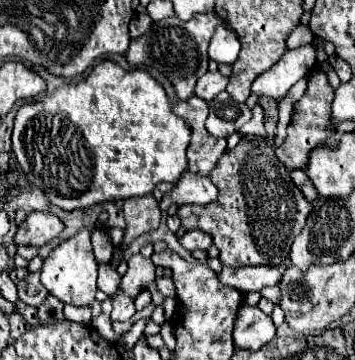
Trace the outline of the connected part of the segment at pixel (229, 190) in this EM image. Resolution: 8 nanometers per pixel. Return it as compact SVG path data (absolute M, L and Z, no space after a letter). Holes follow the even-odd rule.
M241 140L237 148L227 150L215 170L213 170L213 182L219 188L219 198L213 204L207 206L179 206L177 216L181 218L181 226L185 230L205 230L207 234L213 236L213 244L221 250L219 260L225 266L259 266L259 264L269 264L269 266L283 266L285 260L289 258L289 248L295 240L295 236L303 230L305 220L311 212L311 202L303 198L301 190L291 182L287 168L279 158L275 158L273 146L267 142L249 142ZM243 176L247 176L247 202L245 202L245 192L243 192Z

